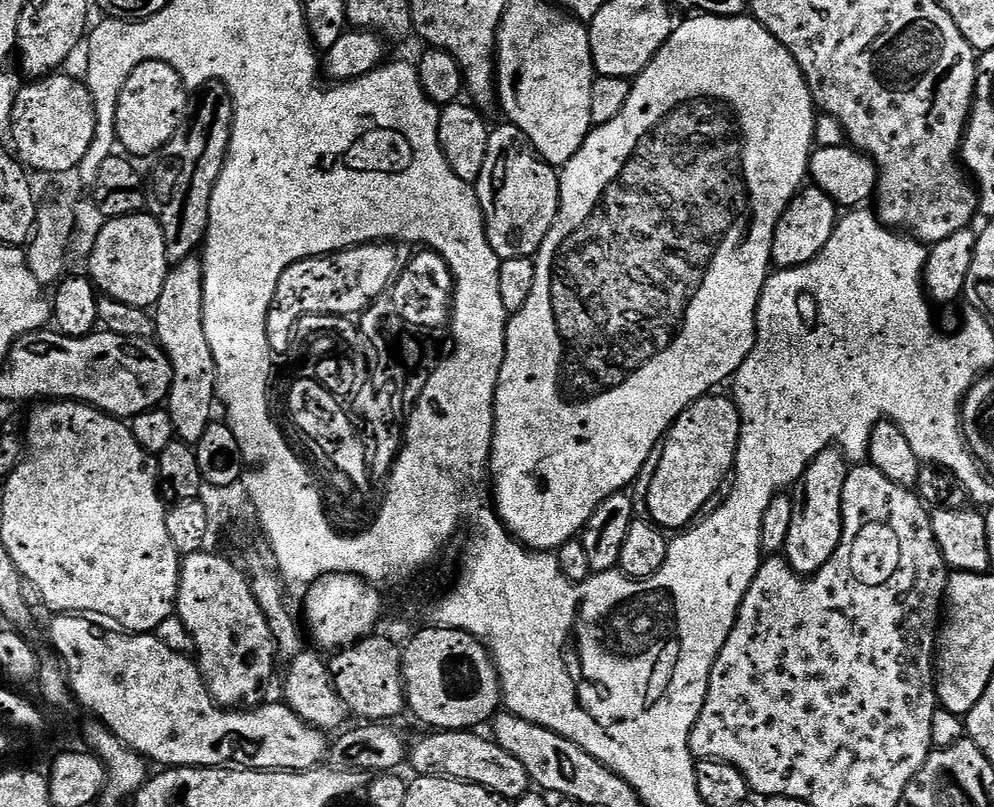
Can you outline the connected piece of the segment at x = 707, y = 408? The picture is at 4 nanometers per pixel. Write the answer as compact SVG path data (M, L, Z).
M716 395L698 397L672 423L663 437L658 452L660 461L648 484L647 513L651 523L661 529L687 529L705 511L704 503L719 490L724 479L724 483L729 479L733 471L736 446L740 440L740 416L735 403L727 395Z

